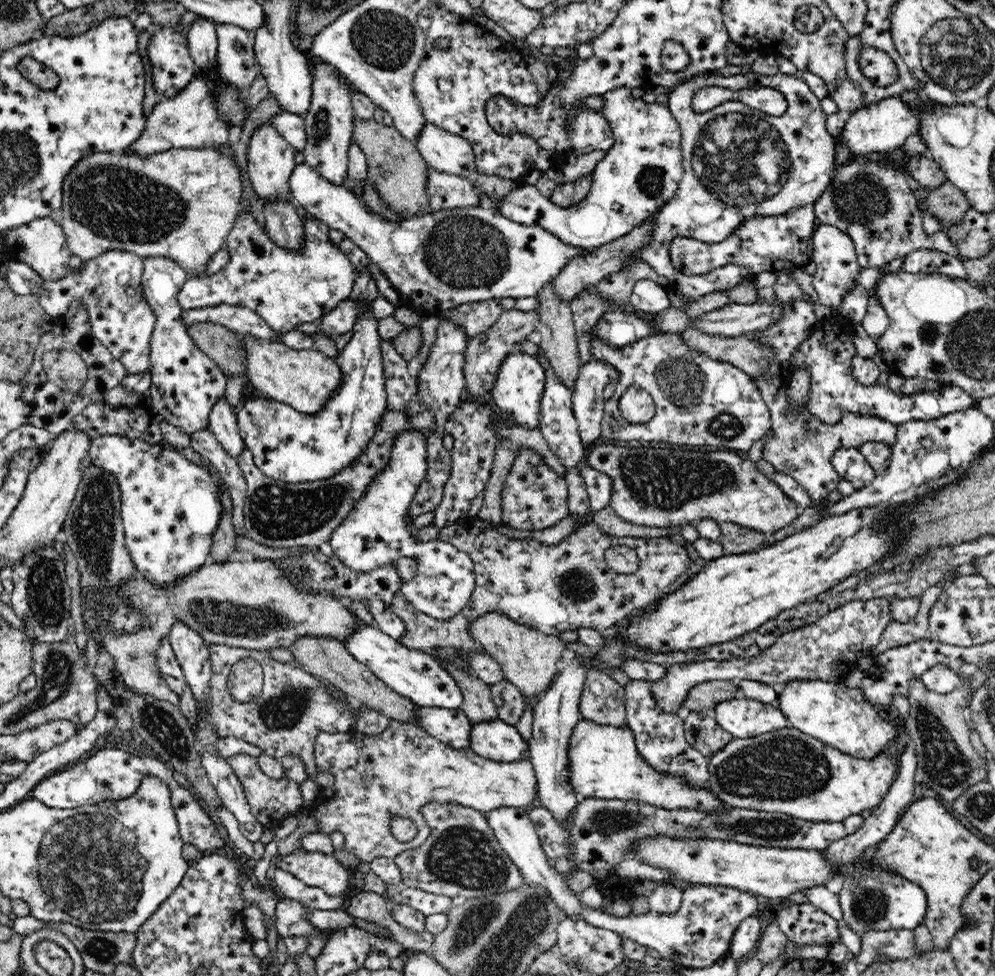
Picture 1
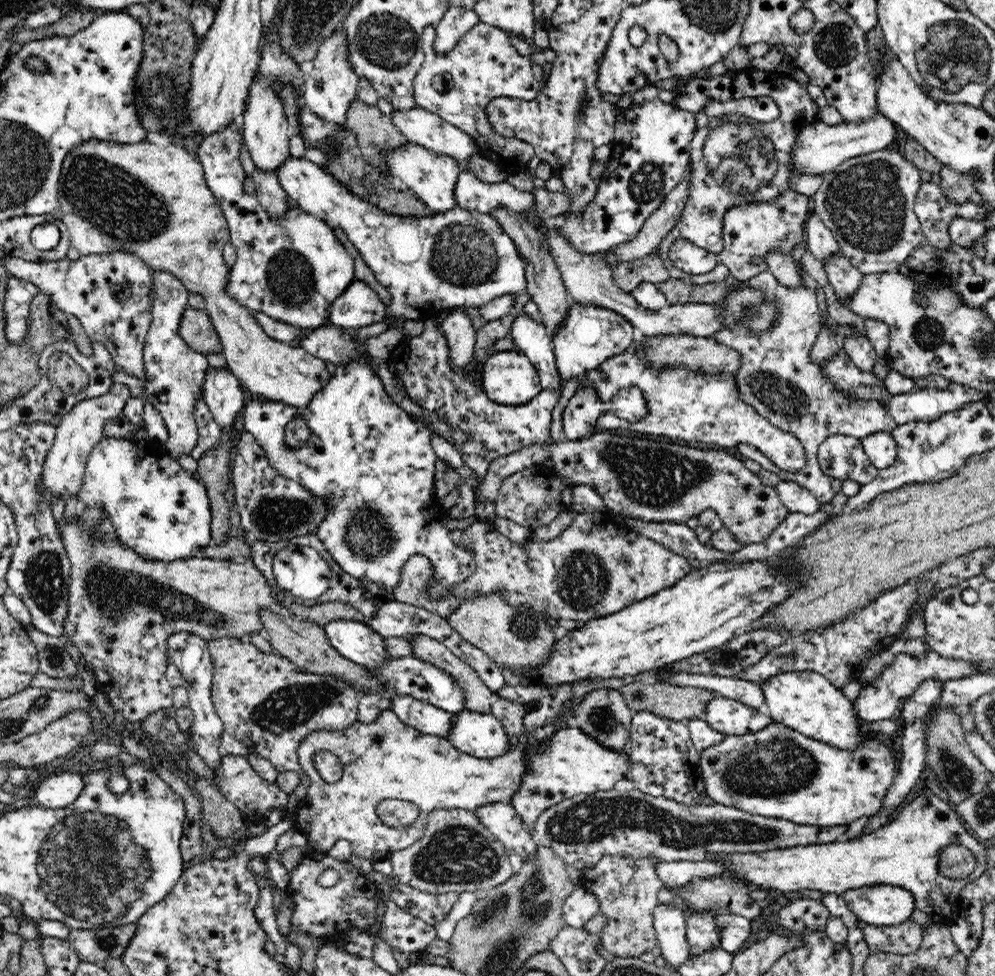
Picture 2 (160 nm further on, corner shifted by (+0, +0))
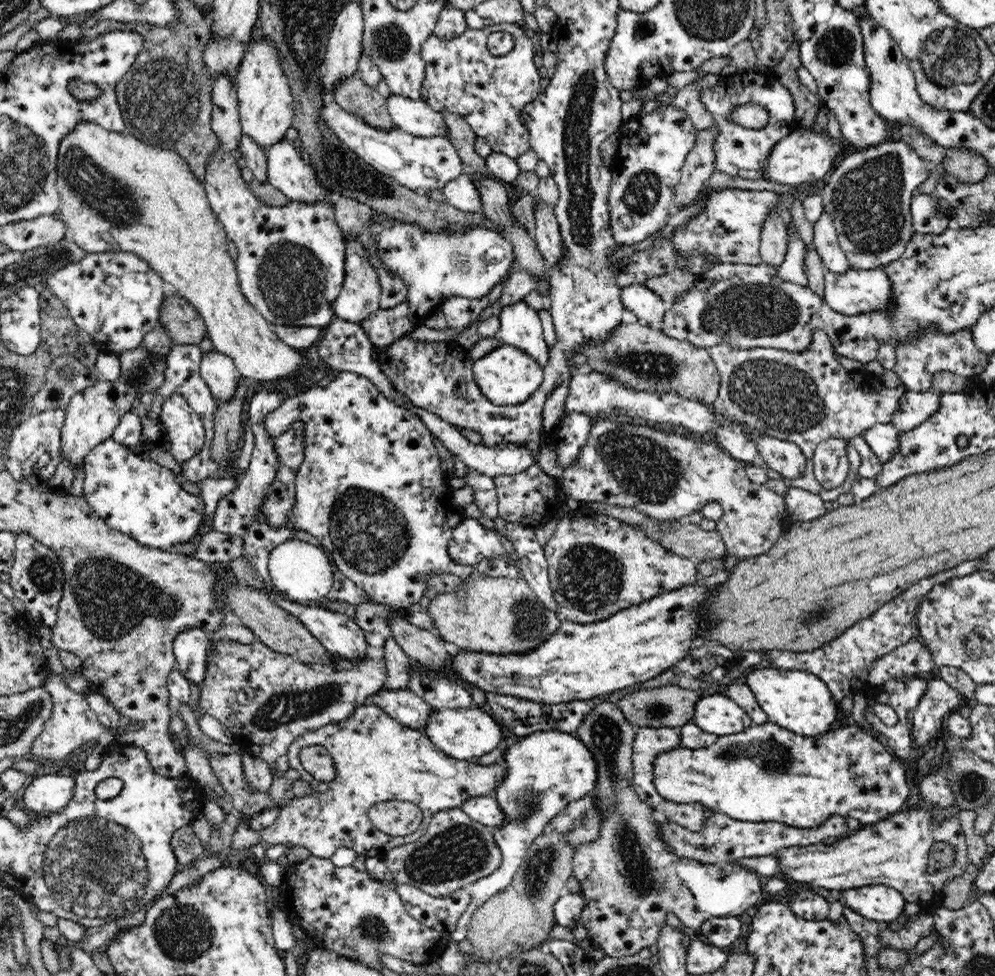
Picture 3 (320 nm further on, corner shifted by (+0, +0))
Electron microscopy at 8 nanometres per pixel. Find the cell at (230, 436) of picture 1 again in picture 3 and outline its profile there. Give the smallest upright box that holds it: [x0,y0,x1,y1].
[200,350,240,402]

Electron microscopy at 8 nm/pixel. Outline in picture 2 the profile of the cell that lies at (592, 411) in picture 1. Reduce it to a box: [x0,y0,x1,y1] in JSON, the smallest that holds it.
[562,386,611,441]

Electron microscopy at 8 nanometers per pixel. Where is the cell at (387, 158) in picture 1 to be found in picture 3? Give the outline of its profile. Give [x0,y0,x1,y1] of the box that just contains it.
[331,74,396,130]

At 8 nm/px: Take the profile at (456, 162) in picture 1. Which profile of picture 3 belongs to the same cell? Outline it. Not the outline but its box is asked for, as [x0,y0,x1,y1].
[385,94,448,136]

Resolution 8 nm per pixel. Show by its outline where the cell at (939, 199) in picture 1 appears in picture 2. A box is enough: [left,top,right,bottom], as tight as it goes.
[938,164,977,204]

